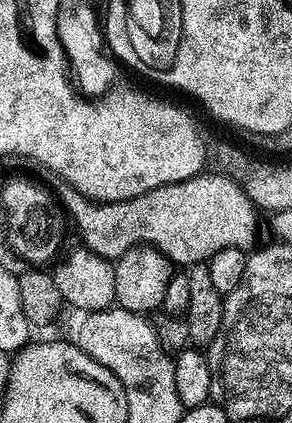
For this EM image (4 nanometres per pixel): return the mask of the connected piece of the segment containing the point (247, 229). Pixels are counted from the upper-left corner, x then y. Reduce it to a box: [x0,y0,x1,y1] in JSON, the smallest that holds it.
[57,172,259,268]

